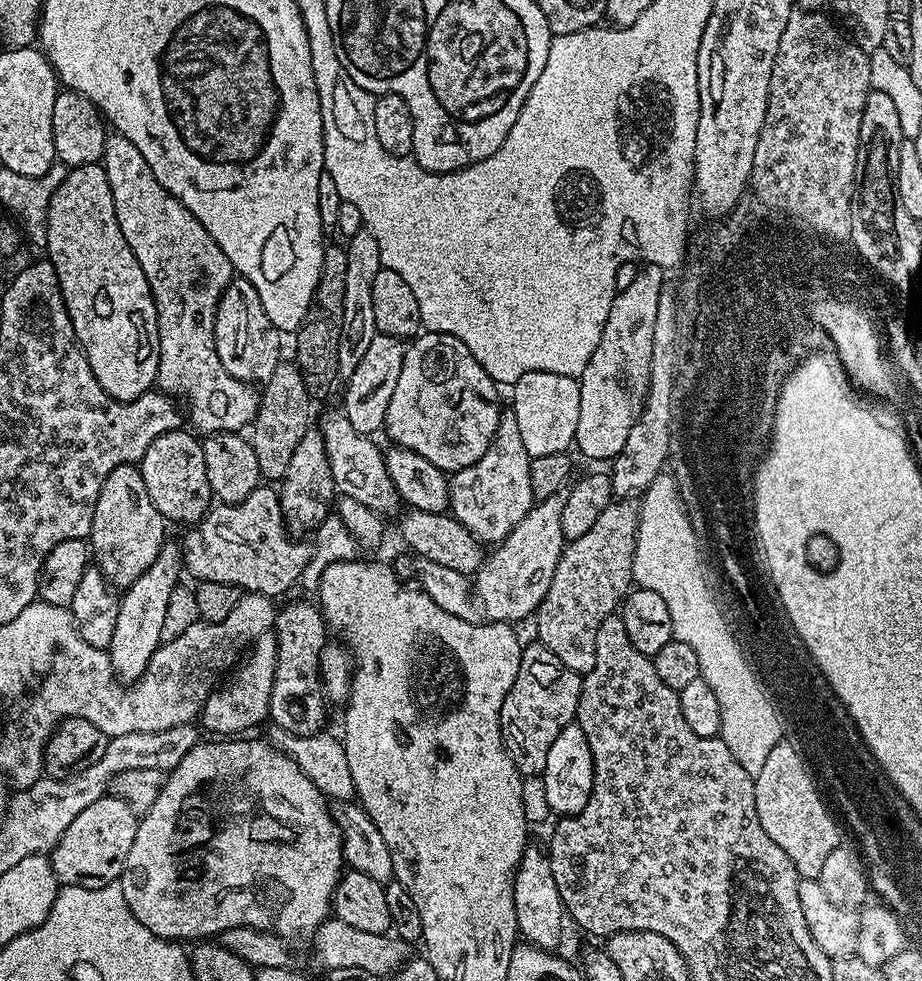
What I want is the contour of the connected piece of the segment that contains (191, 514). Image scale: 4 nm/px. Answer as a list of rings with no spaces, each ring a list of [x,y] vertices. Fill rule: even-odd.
[[[184,431],[167,432],[154,438],[138,467],[146,482],[146,490],[150,490],[150,498],[165,521],[177,520],[183,526],[192,526],[204,519],[214,497],[210,482],[207,481],[201,441],[191,431]]]

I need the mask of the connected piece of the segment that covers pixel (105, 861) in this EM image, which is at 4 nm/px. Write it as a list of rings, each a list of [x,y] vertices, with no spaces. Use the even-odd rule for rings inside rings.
[[[107,794],[86,807],[74,822],[67,826],[61,840],[53,846],[50,859],[57,881],[61,885],[97,888],[115,884],[126,866],[130,846],[134,846],[134,834],[138,818],[122,798]]]

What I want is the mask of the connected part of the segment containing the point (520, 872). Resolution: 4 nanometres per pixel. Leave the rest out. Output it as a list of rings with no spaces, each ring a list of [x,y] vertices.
[[[543,847],[525,848],[520,865],[512,878],[514,886],[514,914],[519,935],[535,948],[545,950],[559,949],[560,935],[566,924],[566,909],[562,898],[558,894],[558,885],[555,884],[550,870],[548,853]]]

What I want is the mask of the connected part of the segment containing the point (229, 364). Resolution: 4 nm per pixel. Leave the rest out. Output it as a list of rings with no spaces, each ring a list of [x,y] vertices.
[[[237,275],[228,283],[226,290],[222,290],[214,318],[214,346],[218,350],[218,358],[221,359],[222,366],[226,368],[228,374],[244,383],[263,385],[264,381],[270,378],[270,374],[274,374],[274,366],[282,362],[280,339],[282,333],[274,326],[274,322],[270,322],[270,318],[266,318],[266,309],[262,307],[262,298],[258,298],[258,290],[250,286],[245,276]]]

